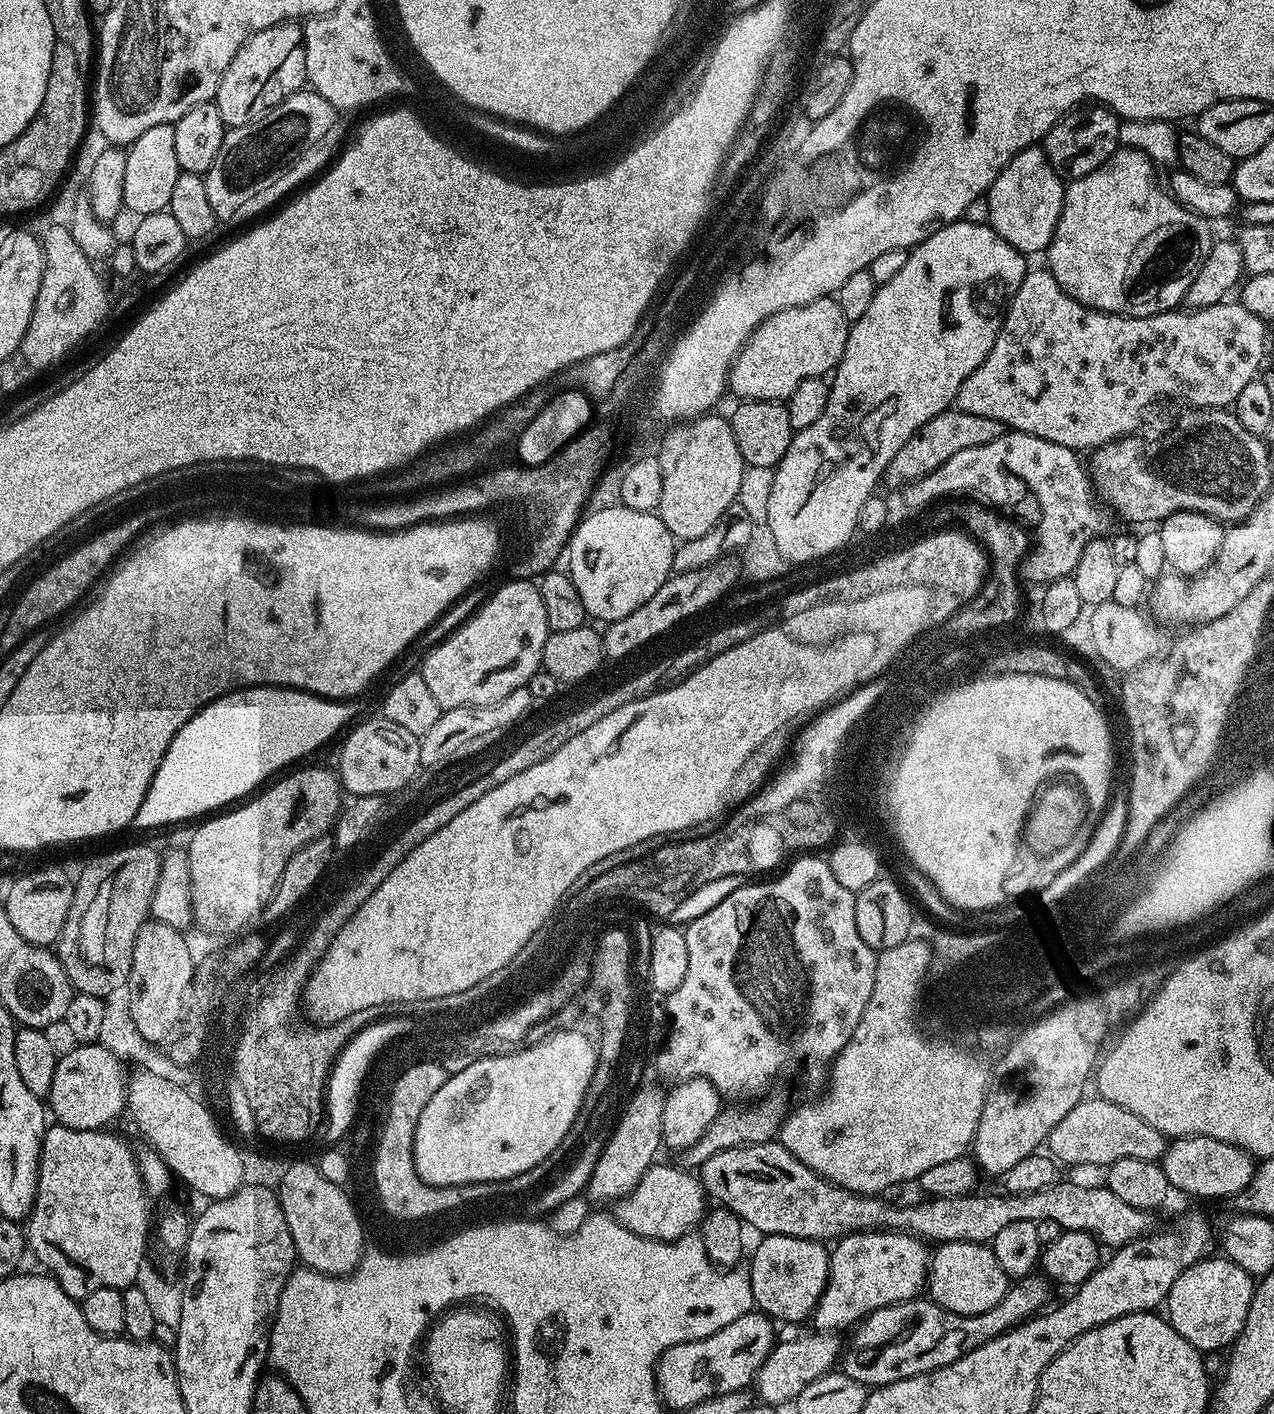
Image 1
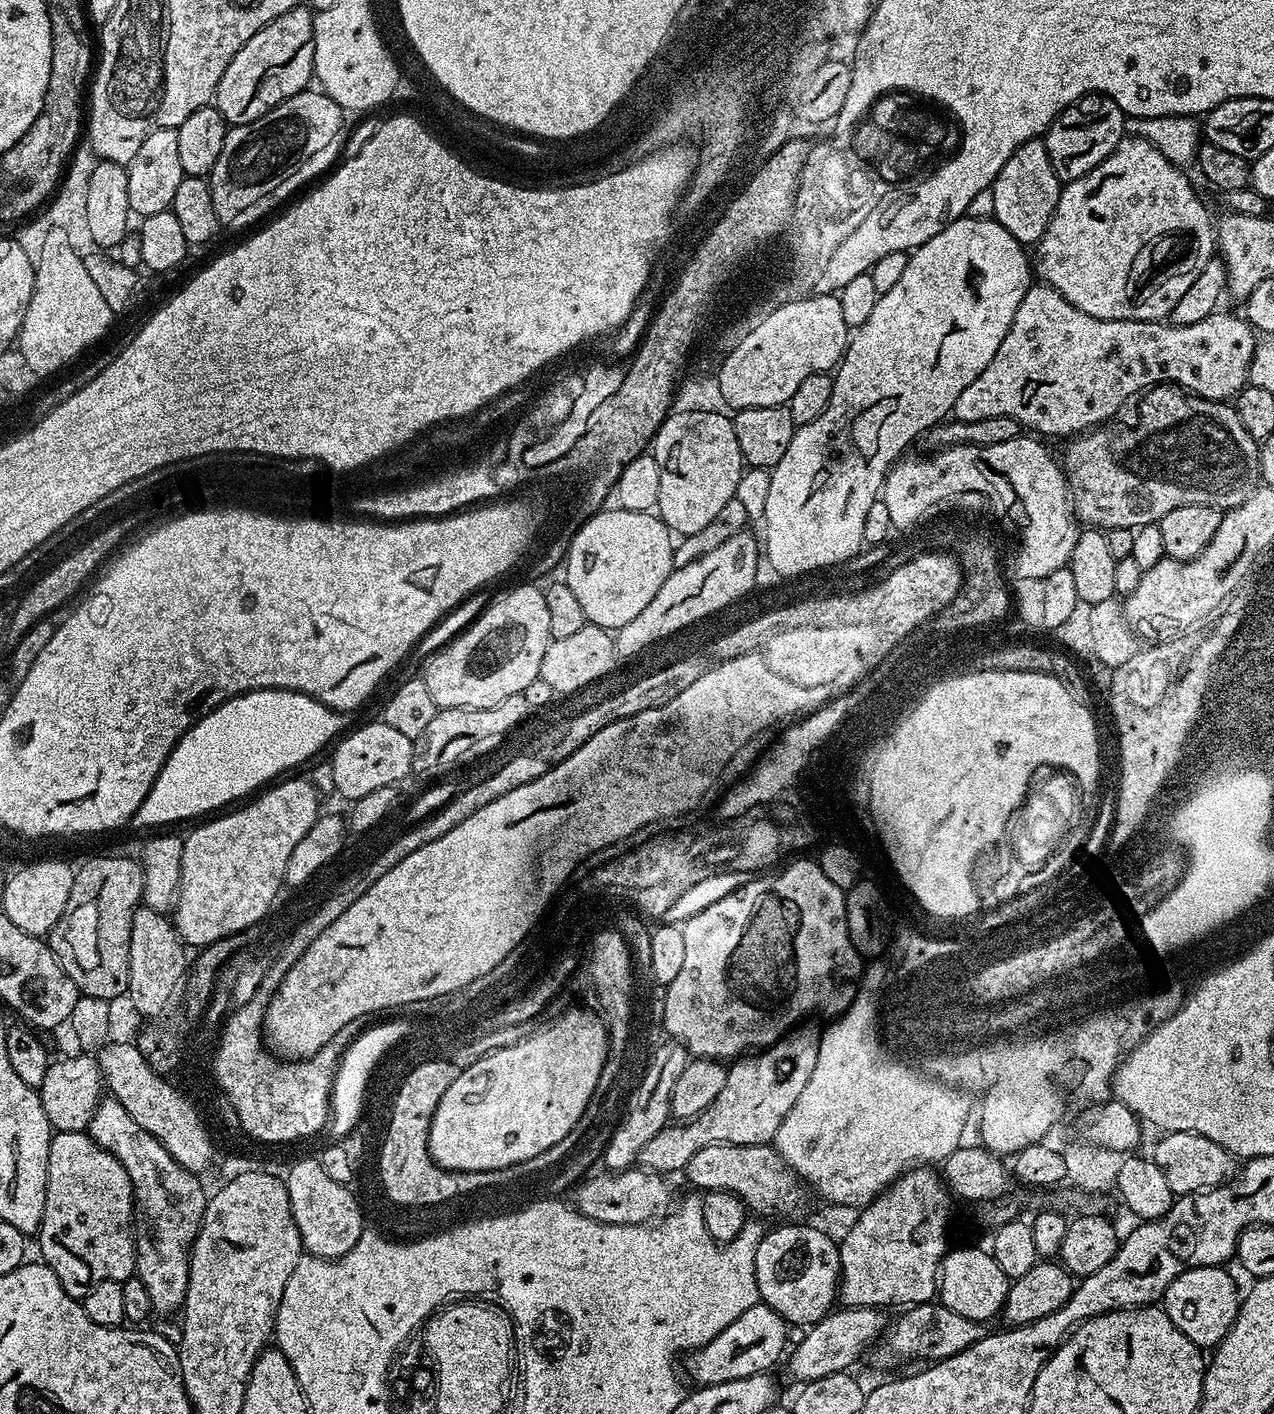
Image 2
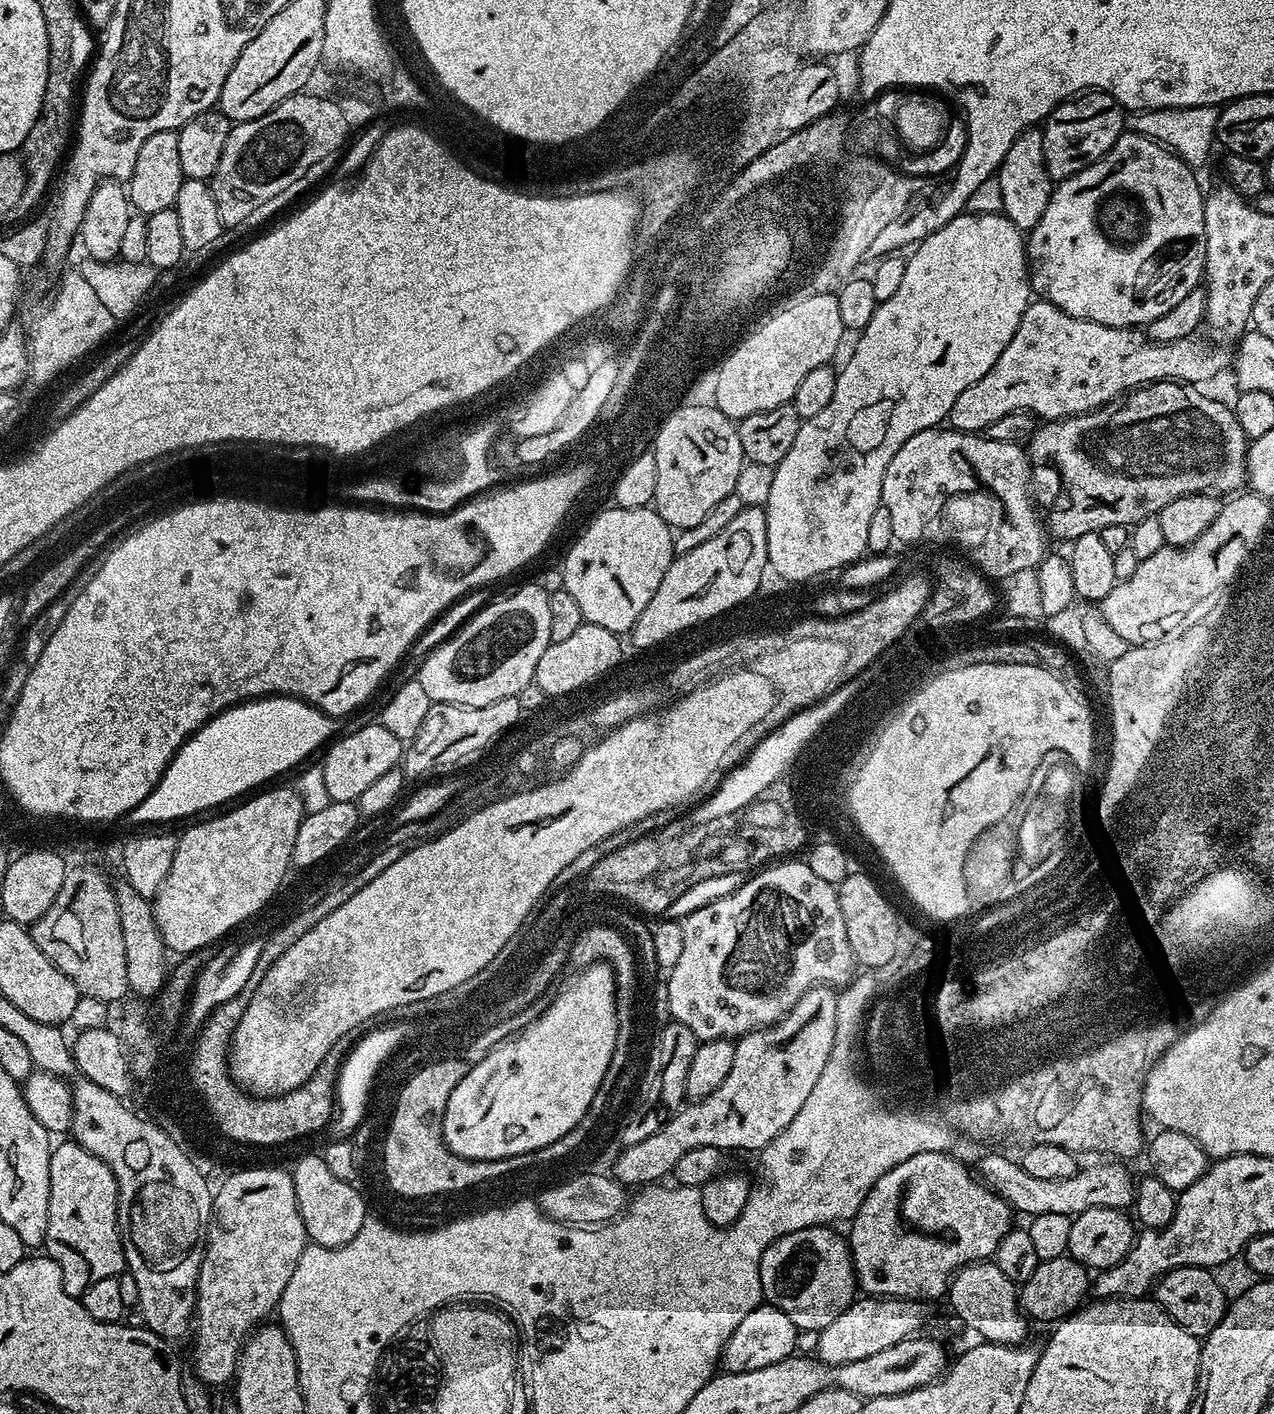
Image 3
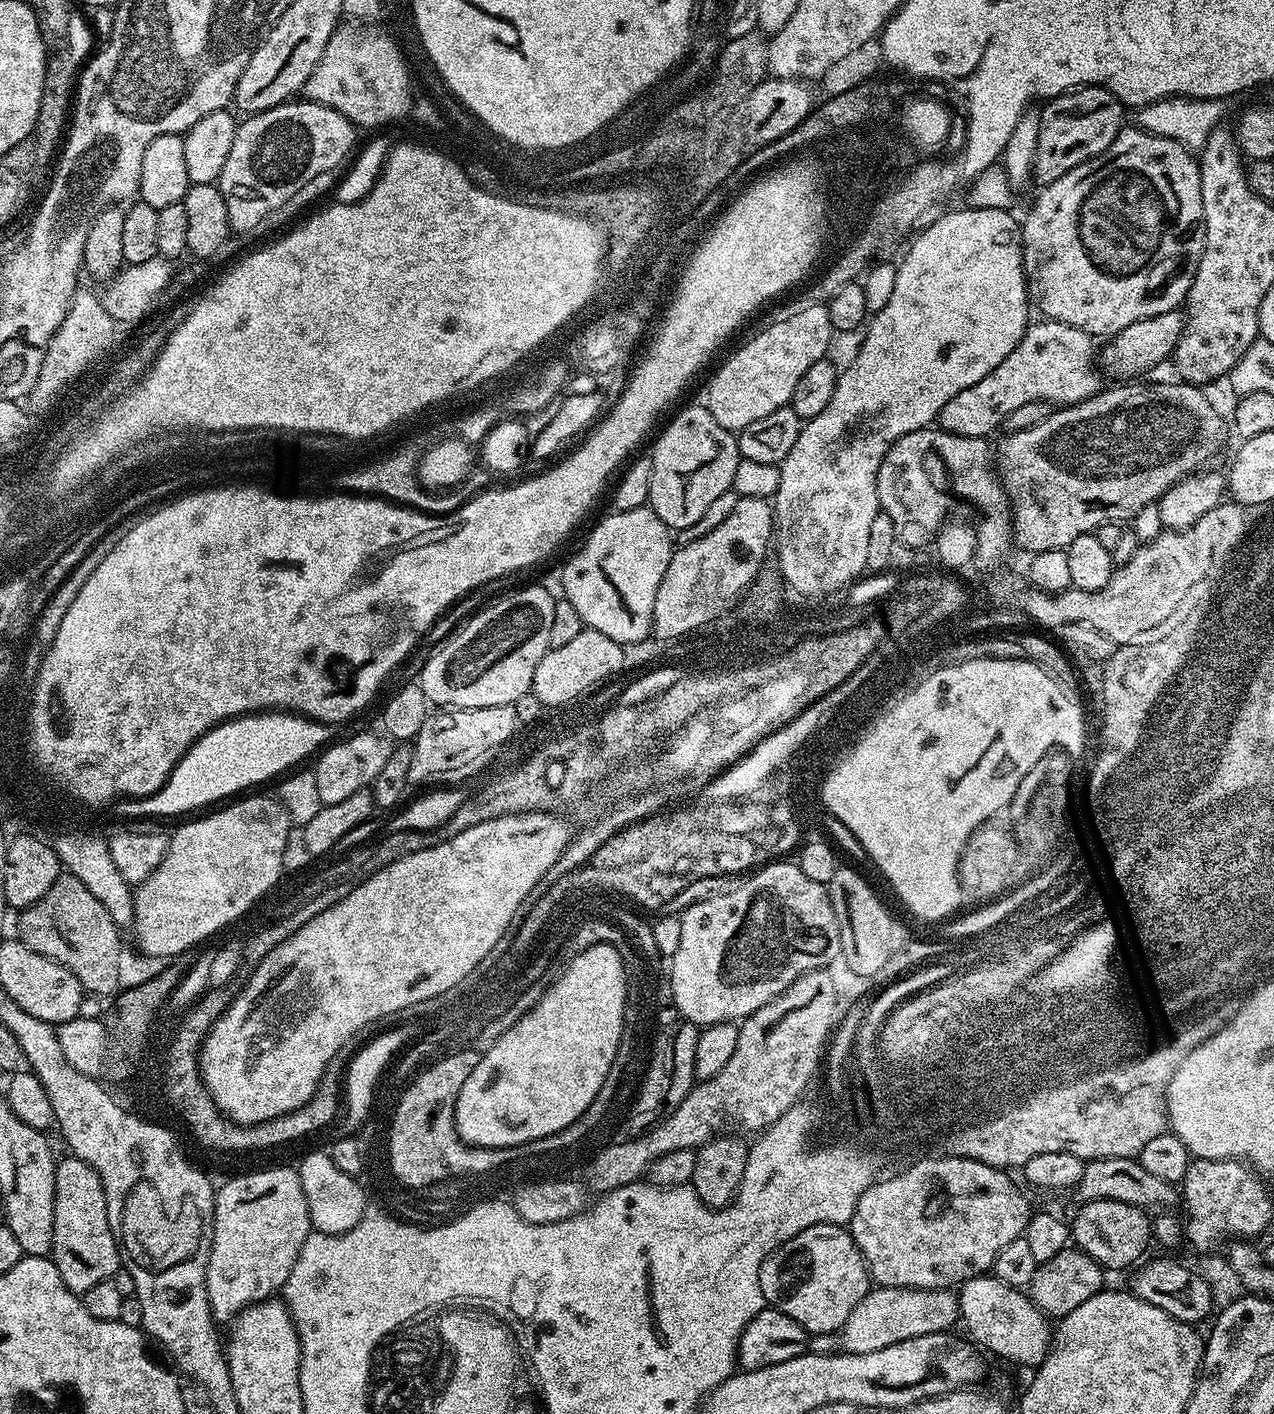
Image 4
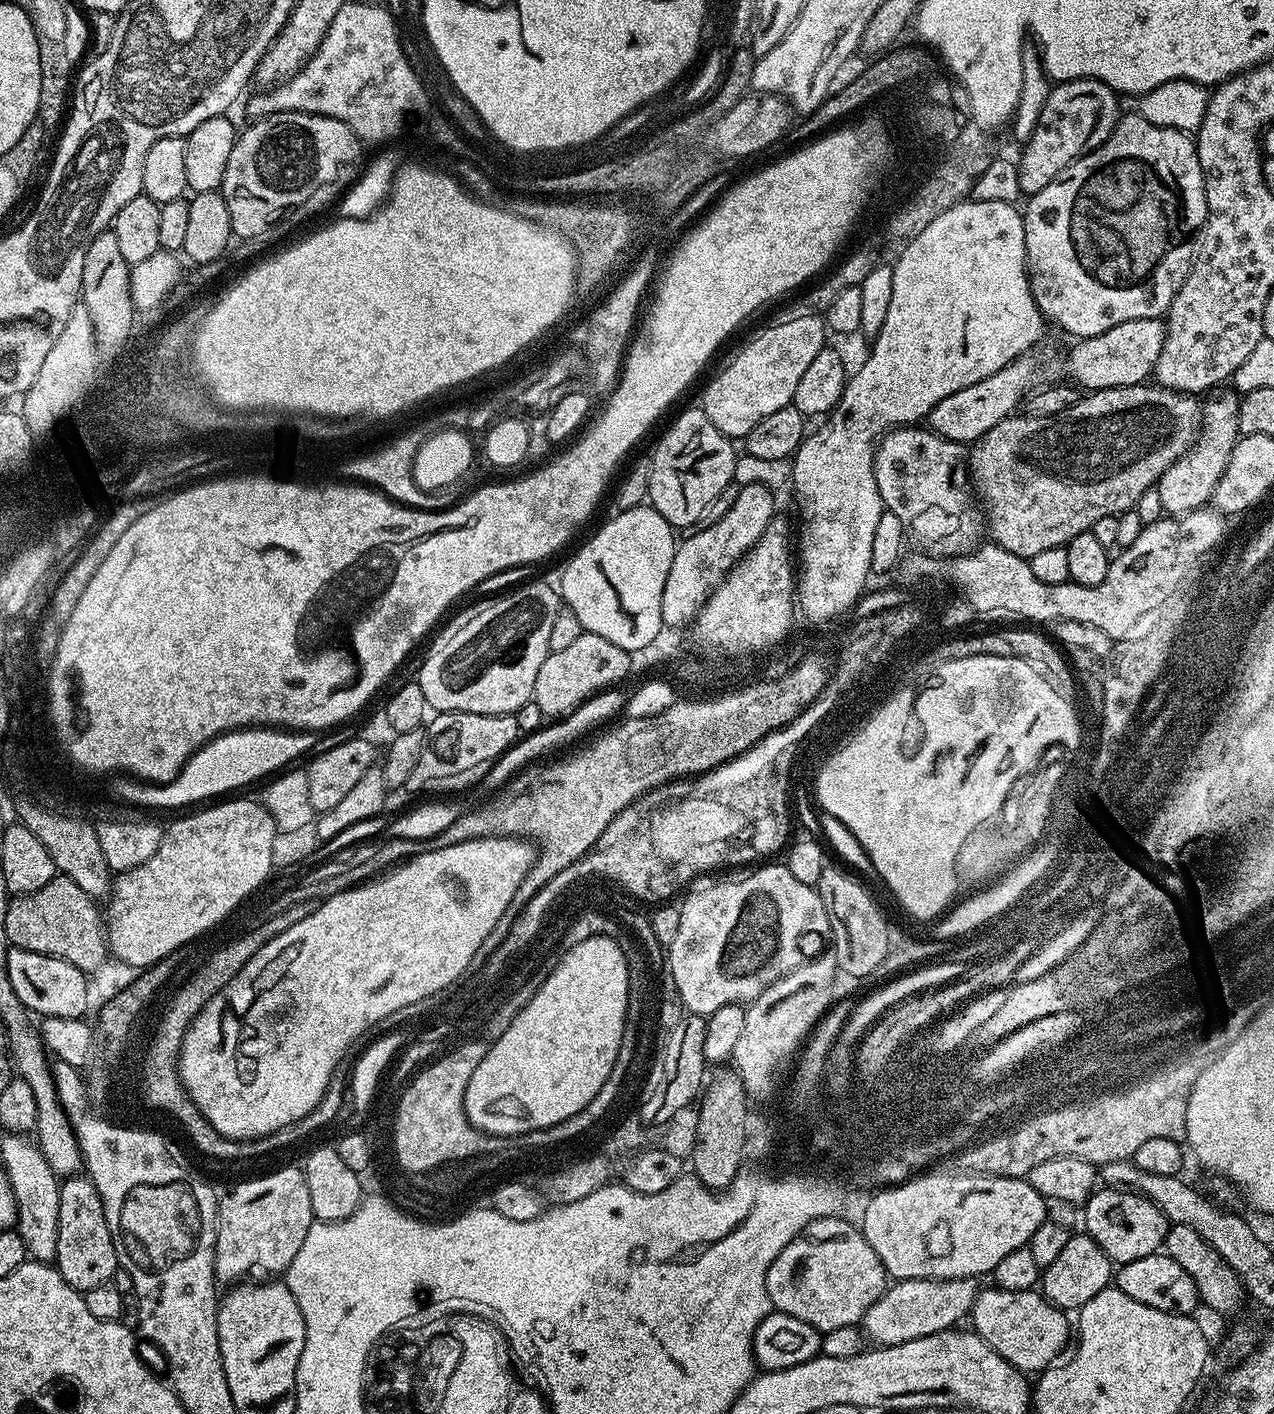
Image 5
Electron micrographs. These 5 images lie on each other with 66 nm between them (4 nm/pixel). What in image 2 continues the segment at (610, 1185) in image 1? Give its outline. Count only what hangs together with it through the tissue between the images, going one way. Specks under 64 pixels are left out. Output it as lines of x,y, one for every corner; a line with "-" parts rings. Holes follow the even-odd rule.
667,1042
655,1049
647,1061
647,1067
639,1077
640,1085
632,1092
628,1100
628,1109
624,1117
613,1127
612,1137
604,1148
602,1164
605,1164
607,1171
612,1174
625,1171
637,1163
640,1159
642,1146
654,1138
661,1130
669,1127
671,1110
671,1094
674,1092
674,1084
678,1076
686,1069
690,1061
690,1053
682,1044

